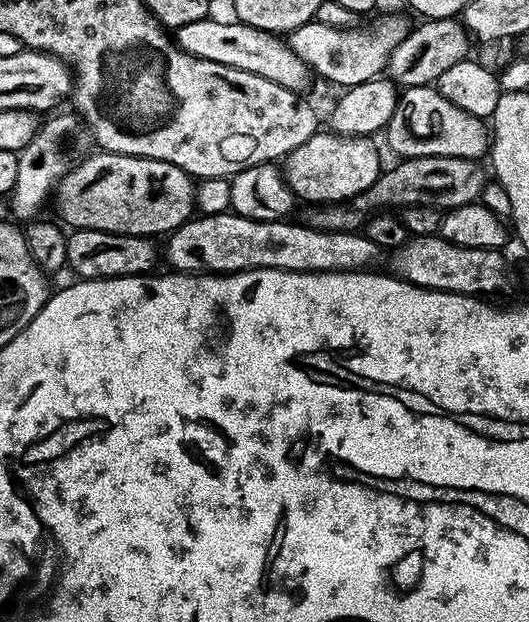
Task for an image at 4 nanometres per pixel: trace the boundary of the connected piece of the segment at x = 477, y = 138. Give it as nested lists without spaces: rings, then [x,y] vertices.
[[[409,86],[386,127],[388,146],[401,159],[418,157],[480,160],[490,150],[490,130],[485,119],[462,112],[432,86]]]

